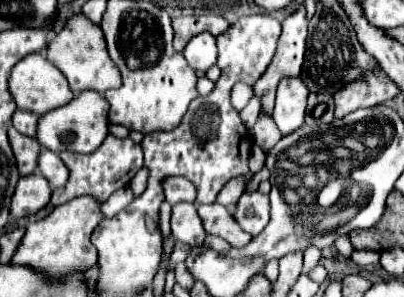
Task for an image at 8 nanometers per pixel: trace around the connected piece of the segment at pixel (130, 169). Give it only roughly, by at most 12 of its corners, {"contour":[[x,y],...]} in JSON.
{"contour":[[112,135],[90,155],[62,151],[70,171],[50,203],[104,203],[144,165],[140,145]]}

